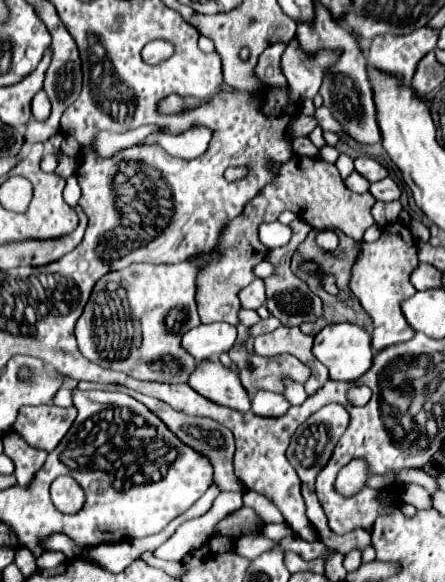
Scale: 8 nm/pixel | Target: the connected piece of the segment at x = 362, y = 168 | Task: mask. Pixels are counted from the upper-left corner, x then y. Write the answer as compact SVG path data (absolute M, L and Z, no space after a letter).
M358 157L358 159L354 159L354 165L356 165L356 171L362 177L366 177L370 183L380 181L380 179L384 179L388 175L388 171L378 161L374 161L370 157Z

